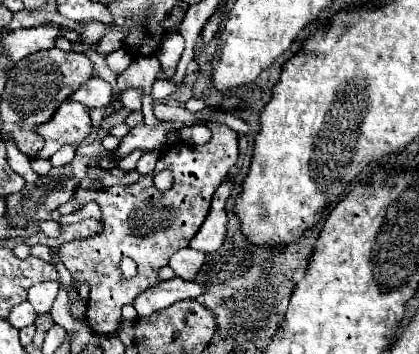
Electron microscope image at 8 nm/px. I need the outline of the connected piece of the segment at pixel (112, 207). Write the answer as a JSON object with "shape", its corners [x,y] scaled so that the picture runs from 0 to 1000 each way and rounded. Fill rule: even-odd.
{"shape":[[[501,347],[506,393],[487,410],[415,404],[377,449],[372,477],[411,477],[415,523],[401,540],[377,540],[363,517],[368,489],[334,494],[315,523],[267,523],[239,540],[184,531],[174,562],[143,579],[138,602],[177,602],[174,571],[229,568],[243,585],[243,653],[220,669],[181,675],[153,686],[138,703],[143,732],[167,754],[181,811],[210,799],[210,879],[205,907],[234,946],[277,941],[286,918],[286,873],[315,856],[325,833],[377,799],[372,766],[391,754],[411,715],[449,698],[449,681],[477,647],[496,590],[501,562],[520,523],[544,494],[549,472],[568,444],[568,381],[530,347]],[[291,726],[310,726],[329,743],[329,777],[310,794],[286,788],[282,749]]]}

